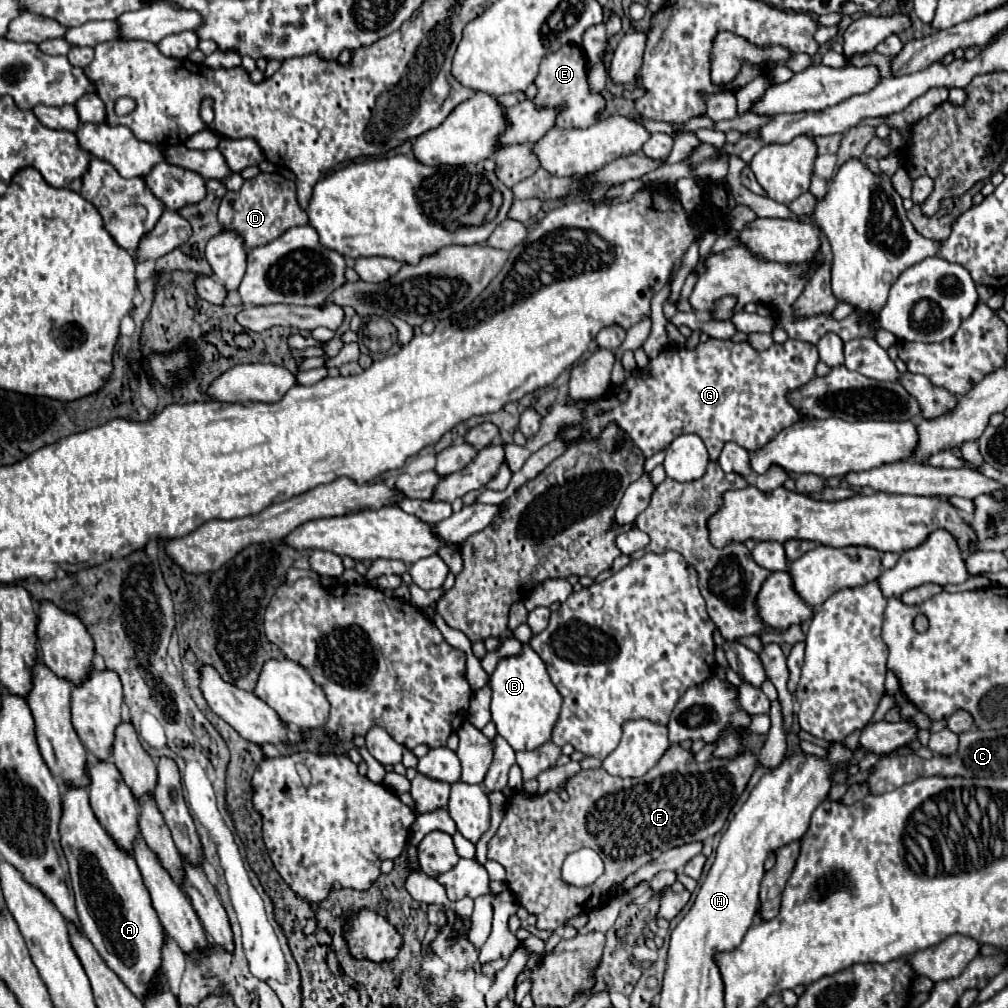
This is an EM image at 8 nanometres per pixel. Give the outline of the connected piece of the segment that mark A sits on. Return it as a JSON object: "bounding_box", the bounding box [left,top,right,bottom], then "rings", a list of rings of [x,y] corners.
{"bounding_box":[60,787,164,997],"rings":[[[84,787],[62,789],[60,845],[68,861],[78,919],[84,935],[92,941],[102,959],[124,981],[124,985],[136,997],[144,997],[150,991],[154,973],[162,963],[160,951],[164,945],[164,929],[150,903],[148,889],[142,883],[132,853],[122,853],[106,829],[98,825]]]}

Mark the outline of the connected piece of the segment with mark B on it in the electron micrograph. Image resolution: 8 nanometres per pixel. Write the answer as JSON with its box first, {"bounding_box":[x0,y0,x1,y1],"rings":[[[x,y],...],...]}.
{"bounding_box":[488,643,562,751],"rings":[[[524,643],[524,651],[520,655],[498,663],[488,685],[492,689],[492,721],[496,723],[498,735],[504,737],[514,751],[538,749],[550,741],[552,729],[560,717],[562,695],[550,681],[544,661],[528,643]]]}

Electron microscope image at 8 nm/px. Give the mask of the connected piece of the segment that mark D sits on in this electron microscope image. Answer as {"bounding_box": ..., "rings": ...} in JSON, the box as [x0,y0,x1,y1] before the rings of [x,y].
{"bounding_box":[218,173,308,249],"rings":[[[260,173],[258,177],[244,181],[238,193],[228,191],[220,203],[218,219],[226,229],[234,229],[244,237],[246,249],[268,245],[270,241],[274,241],[274,237],[280,237],[290,227],[308,225],[306,211],[302,211],[296,201],[294,181],[282,177],[280,173]]]}

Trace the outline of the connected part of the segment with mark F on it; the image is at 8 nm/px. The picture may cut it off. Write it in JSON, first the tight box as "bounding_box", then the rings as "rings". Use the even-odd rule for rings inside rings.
{"bounding_box":[488,745,758,931],"rings":[[[670,745],[664,757],[656,763],[656,767],[644,777],[622,779],[622,777],[608,775],[604,769],[592,769],[592,771],[582,769],[566,783],[566,791],[570,795],[566,803],[554,791],[548,791],[544,795],[534,795],[534,797],[526,793],[512,795],[496,835],[488,843],[488,859],[498,861],[506,869],[508,887],[518,897],[520,905],[524,905],[528,913],[538,915],[536,927],[556,931],[568,919],[582,913],[590,913],[592,909],[600,907],[598,905],[600,901],[612,897],[614,891],[622,885],[622,881],[630,873],[638,871],[644,863],[650,863],[650,859],[656,859],[664,851],[680,847],[684,843],[704,841],[708,837],[714,837],[724,827],[728,813],[732,811],[742,791],[746,789],[748,779],[756,767],[758,767],[758,757],[752,751],[742,751],[732,759],[714,757],[706,763],[698,763],[694,759],[694,753],[690,753],[688,749],[680,745]],[[582,847],[596,849],[606,863],[606,871],[592,885],[594,889],[590,897],[588,897],[588,887],[576,889],[562,883],[560,879],[560,869],[566,855]]]}

